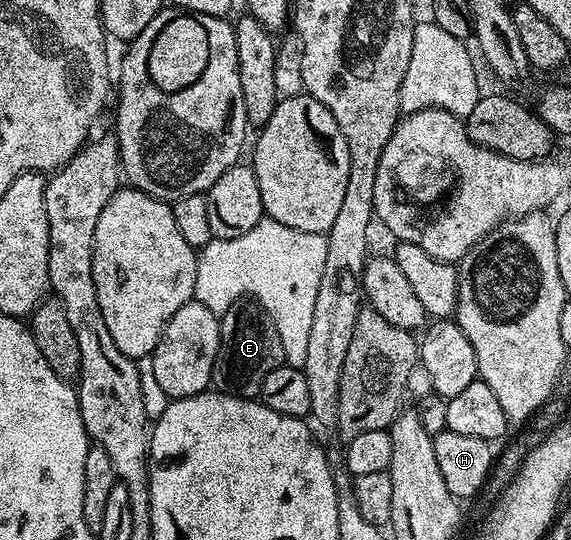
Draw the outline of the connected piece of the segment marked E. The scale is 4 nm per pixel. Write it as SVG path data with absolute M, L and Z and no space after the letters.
M241 299L220 317L220 346L212 372L212 385L229 397L259 398L262 379L285 364L282 339L272 318L255 300Z

